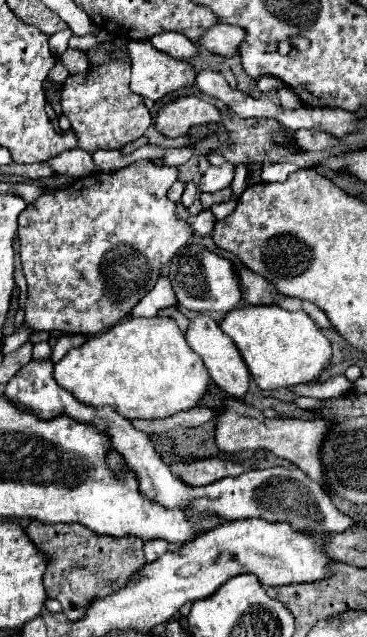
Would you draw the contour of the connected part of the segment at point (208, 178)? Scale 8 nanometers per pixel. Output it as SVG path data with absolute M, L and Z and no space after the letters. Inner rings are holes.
M225 162L225 164L221 164L221 166L211 166L205 174L203 174L203 178L201 178L201 182L199 182L199 190L201 192L219 192L219 190L223 190L223 188L227 188L229 184L231 184L231 180L233 180L233 164L229 164L229 162Z

